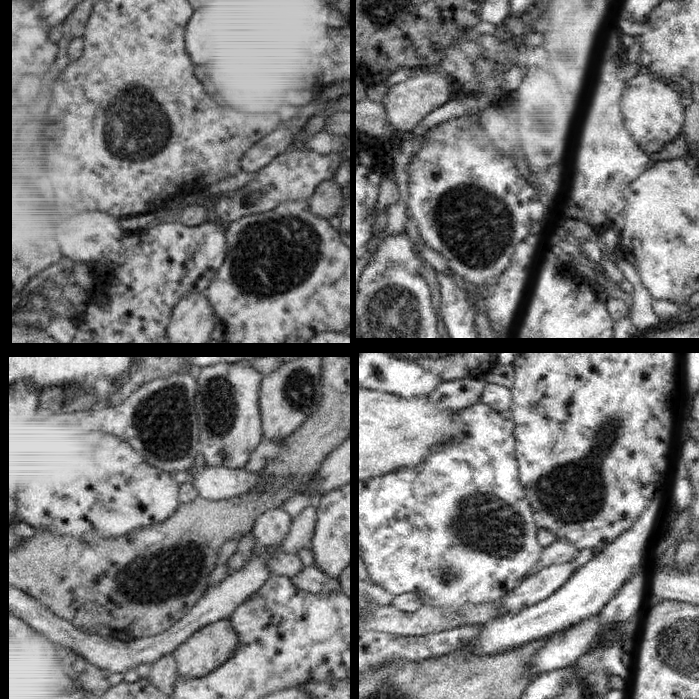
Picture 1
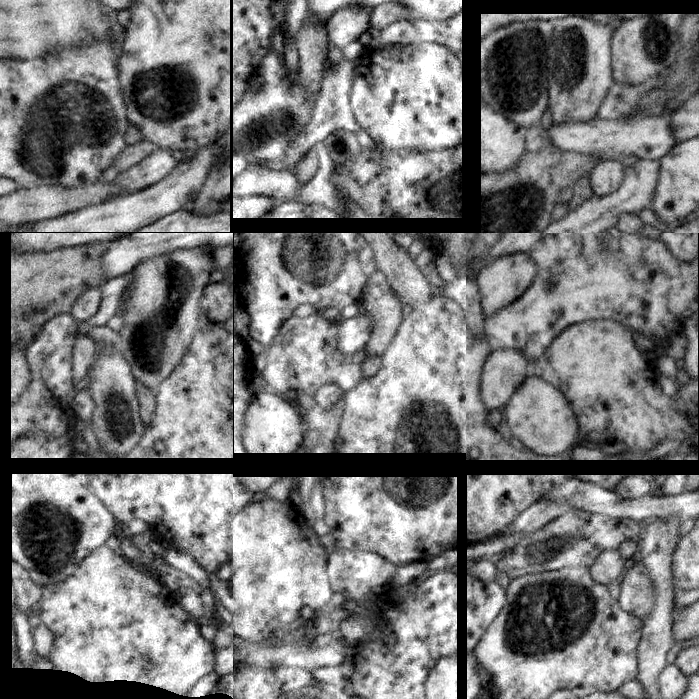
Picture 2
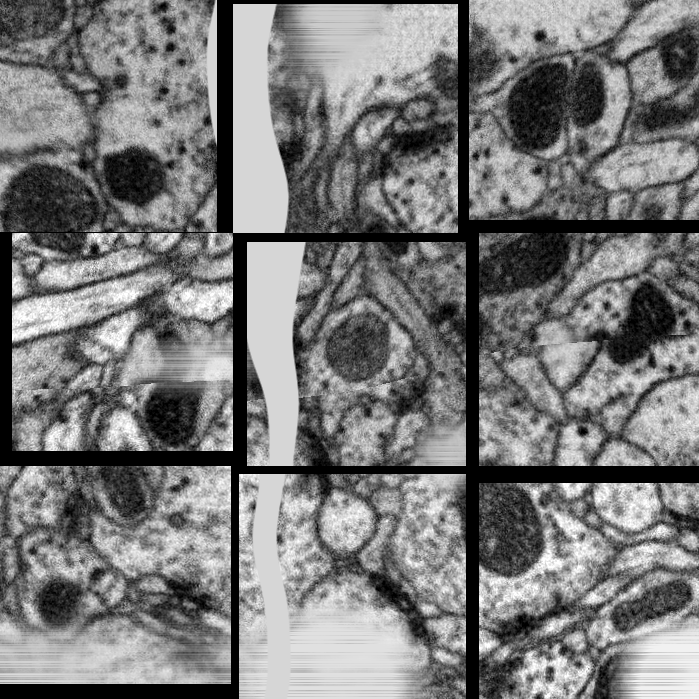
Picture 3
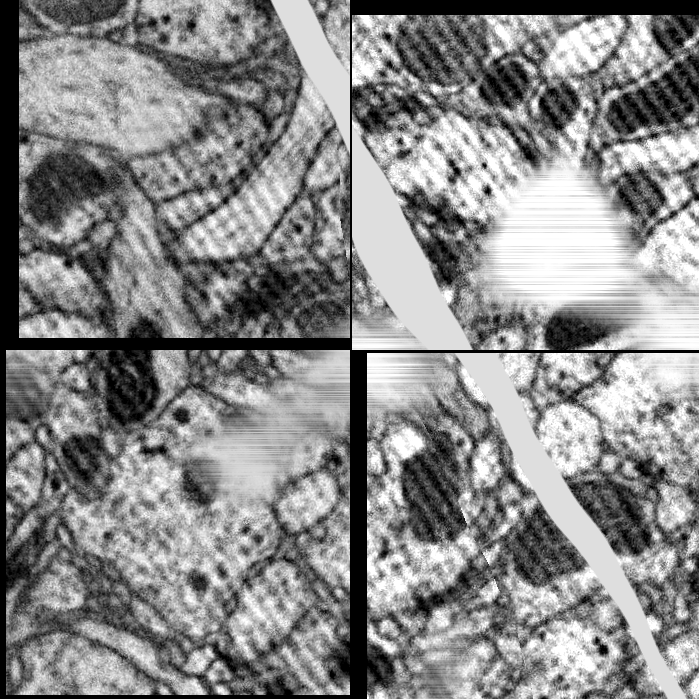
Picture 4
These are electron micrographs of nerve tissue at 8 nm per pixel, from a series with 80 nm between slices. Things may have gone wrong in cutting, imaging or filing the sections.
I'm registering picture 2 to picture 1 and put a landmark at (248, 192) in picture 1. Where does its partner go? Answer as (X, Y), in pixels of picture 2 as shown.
(535, 548)

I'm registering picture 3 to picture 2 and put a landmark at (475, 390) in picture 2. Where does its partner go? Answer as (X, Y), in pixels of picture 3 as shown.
(557, 457)

